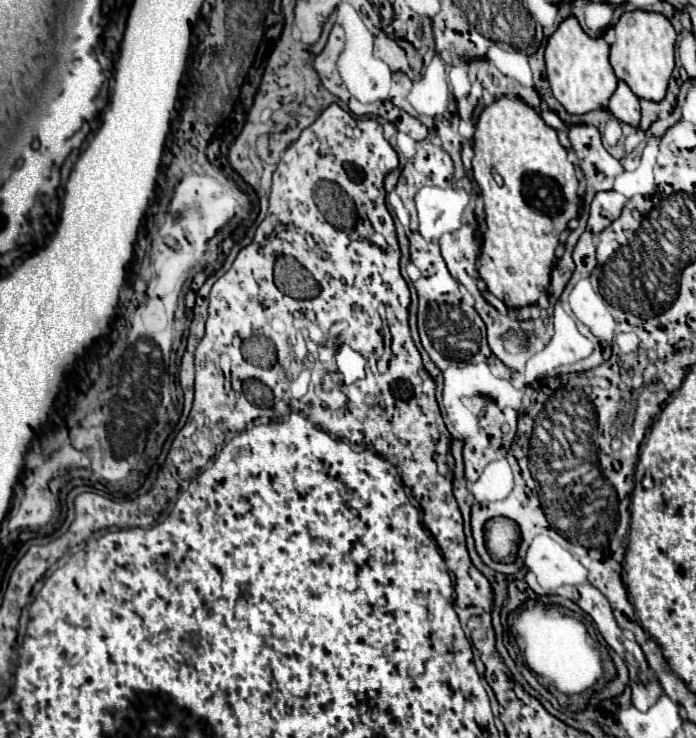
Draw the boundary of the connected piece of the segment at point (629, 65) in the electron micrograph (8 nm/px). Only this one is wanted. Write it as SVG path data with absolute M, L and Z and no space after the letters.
M631 11L623 13L615 25L615 43L611 45L611 65L617 79L625 81L631 91L645 101L663 101L675 67L675 29L661 13Z

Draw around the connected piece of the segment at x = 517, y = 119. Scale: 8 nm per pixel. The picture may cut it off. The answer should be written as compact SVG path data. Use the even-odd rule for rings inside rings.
M501 97L481 111L473 151L473 175L481 187L487 213L487 233L483 237L479 275L487 289L509 309L529 307L549 289L559 237L567 229L567 223L579 213L575 167L567 161L567 151L561 147L557 133L545 125L545 121L525 101L511 97ZM493 175L501 175L505 185L497 187Z

